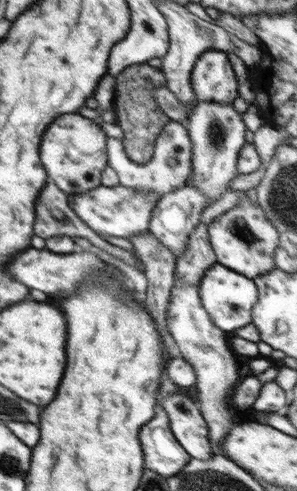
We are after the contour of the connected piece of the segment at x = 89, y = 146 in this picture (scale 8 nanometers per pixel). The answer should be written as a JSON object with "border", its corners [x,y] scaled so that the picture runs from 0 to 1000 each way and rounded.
{"border":[[[263,228],[189,236],[158,257],[138,295],[138,332],[172,369],[222,395],[276,395],[340,377],[340,350],[364,336],[360,275],[337,253],[273,236]]]}

